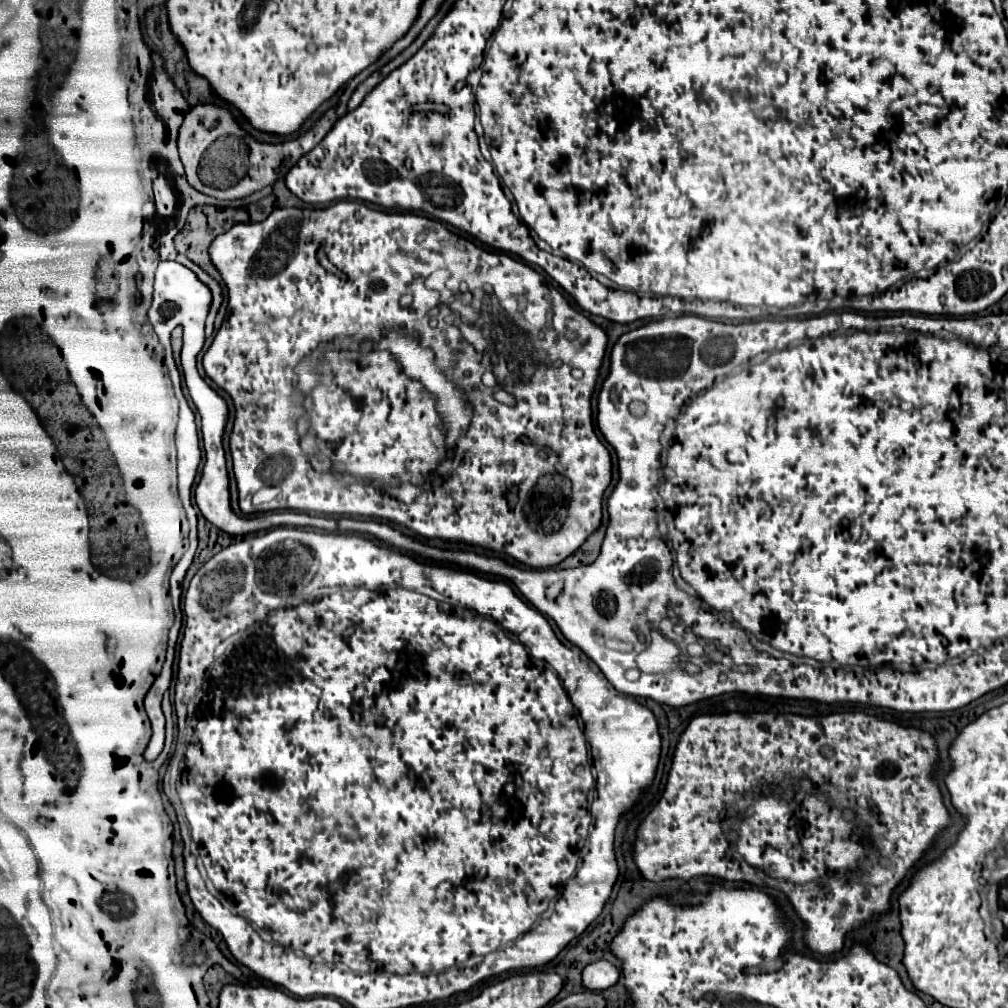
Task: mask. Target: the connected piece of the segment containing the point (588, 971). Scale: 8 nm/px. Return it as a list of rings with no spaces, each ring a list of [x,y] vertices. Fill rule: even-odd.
[[[608,960],[588,964],[582,970],[582,986],[588,992],[602,992],[602,990],[614,986],[618,982],[618,978],[620,978],[620,970]]]

